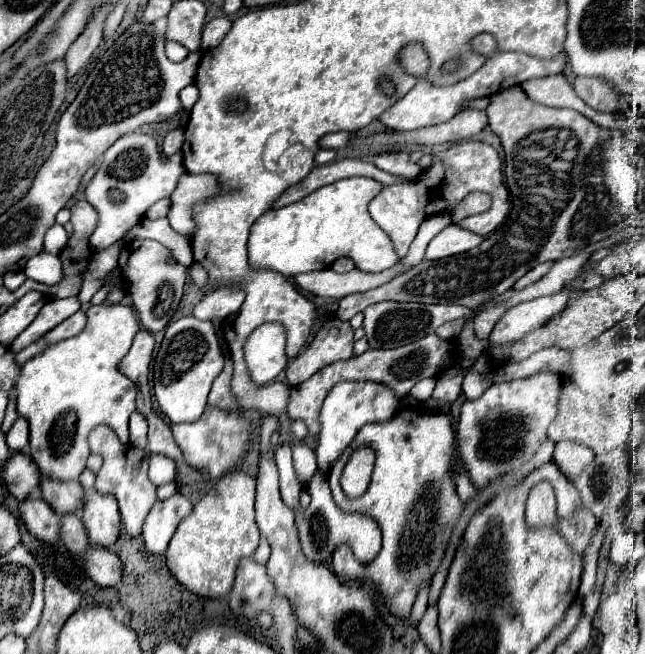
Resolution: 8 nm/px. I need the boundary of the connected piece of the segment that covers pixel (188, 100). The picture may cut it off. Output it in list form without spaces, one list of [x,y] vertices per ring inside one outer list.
[[[195,84],[185,86],[181,90],[181,104],[183,104],[183,108],[193,108],[195,102],[197,102],[197,98],[199,98],[199,90]]]

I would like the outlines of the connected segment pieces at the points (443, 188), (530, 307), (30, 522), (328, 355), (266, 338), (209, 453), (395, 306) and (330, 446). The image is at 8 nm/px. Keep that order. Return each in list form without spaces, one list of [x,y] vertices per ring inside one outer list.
[[[459,142],[449,146],[447,150],[433,154],[431,166],[425,168],[419,176],[409,178],[407,182],[399,182],[393,186],[383,186],[381,192],[369,202],[369,214],[375,220],[375,224],[379,224],[379,228],[391,238],[393,248],[397,252],[399,258],[403,258],[407,254],[409,244],[413,242],[419,224],[435,214],[443,214],[443,212],[453,212],[453,208],[471,192],[485,192],[491,196],[491,208],[463,218],[461,222],[457,222],[457,226],[487,236],[489,232],[493,232],[509,214],[511,202],[509,202],[509,194],[507,188],[503,184],[503,172],[501,172],[501,158],[497,154],[497,150],[485,142]]]
[[[559,292],[559,294],[543,296],[537,300],[521,302],[509,308],[495,324],[489,336],[489,342],[509,344],[523,338],[527,332],[545,324],[555,314],[559,314],[567,306],[567,302],[569,302],[569,292]]]
[[[27,496],[27,500],[21,500],[19,514],[35,538],[51,544],[59,540],[59,516],[41,496]]]
[[[327,316],[313,342],[287,366],[285,372],[289,386],[299,386],[331,362],[349,360],[351,356],[355,356],[353,342],[353,328],[349,326],[349,322]]]
[[[263,324],[249,336],[245,344],[245,362],[253,384],[263,386],[277,378],[277,374],[287,366],[287,360],[285,332],[281,324]]]
[[[207,408],[207,412],[193,424],[173,424],[173,438],[179,444],[183,458],[193,468],[207,468],[213,478],[223,474],[227,468],[231,468],[237,458],[243,454],[245,444],[249,440],[249,426],[245,420],[237,416],[237,412],[225,412],[217,408]]]
[[[379,302],[365,308],[363,330],[371,348],[397,348],[419,338],[433,334],[441,324],[453,318],[469,318],[471,310],[465,306],[445,306],[445,304],[405,304],[405,302]]]
[[[339,382],[329,396],[325,398],[321,410],[321,432],[317,438],[317,466],[321,474],[327,474],[329,468],[337,462],[343,450],[353,442],[357,432],[371,422],[387,422],[399,412],[401,400],[391,394],[389,388],[375,382]]]

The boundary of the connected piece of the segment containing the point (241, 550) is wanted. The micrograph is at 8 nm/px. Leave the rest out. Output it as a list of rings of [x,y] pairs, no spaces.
[[[245,472],[223,476],[217,486],[197,502],[193,512],[177,526],[167,556],[171,574],[193,594],[221,598],[231,590],[235,568],[241,558],[253,556],[259,546],[259,528],[255,524],[255,478]]]

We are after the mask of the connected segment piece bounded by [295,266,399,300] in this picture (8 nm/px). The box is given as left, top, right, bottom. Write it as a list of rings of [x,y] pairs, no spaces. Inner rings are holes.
[[[393,266],[393,268],[379,272],[379,274],[365,274],[359,270],[339,274],[339,272],[333,272],[331,268],[327,268],[327,270],[315,270],[315,272],[307,272],[307,274],[299,274],[299,276],[295,276],[295,282],[305,292],[339,300],[347,294],[365,292],[365,290],[371,290],[371,288],[377,288],[377,286],[389,282],[397,274],[397,270],[399,270],[399,266]]]

